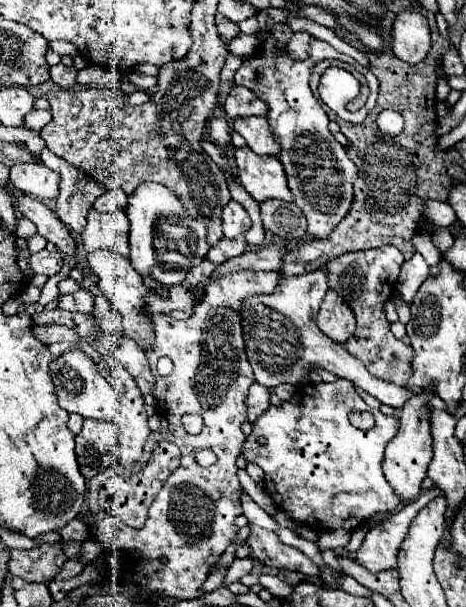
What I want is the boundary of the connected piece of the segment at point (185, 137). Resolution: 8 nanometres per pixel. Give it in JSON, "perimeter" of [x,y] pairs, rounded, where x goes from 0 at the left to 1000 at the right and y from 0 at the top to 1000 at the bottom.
{"perimeter":[[[412,33],[412,43],[408,43],[412,66],[416,66],[412,79],[403,82],[399,96],[348,109],[339,122],[339,152],[322,158],[313,171],[279,175],[262,168],[266,161],[262,148],[232,148],[232,145],[120,148],[99,158],[107,168],[112,201],[86,214],[86,224],[120,257],[155,267],[167,280],[185,283],[189,290],[215,293],[215,300],[232,310],[258,306],[270,320],[283,320],[288,306],[296,306],[305,297],[330,297],[330,300],[356,303],[378,316],[378,323],[391,329],[399,349],[412,359],[442,366],[446,402],[455,405],[476,392],[472,349],[476,349],[476,339],[494,333],[494,316],[489,316],[481,287],[433,247],[429,224],[442,221],[442,194],[455,188],[464,175],[472,115],[489,92],[489,79],[476,66],[459,63],[459,49],[451,46],[451,40],[438,40],[438,36],[451,36],[451,33]]]}

